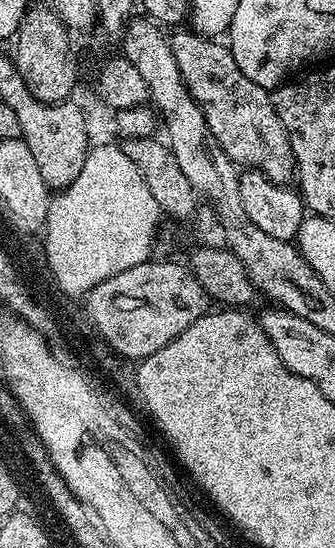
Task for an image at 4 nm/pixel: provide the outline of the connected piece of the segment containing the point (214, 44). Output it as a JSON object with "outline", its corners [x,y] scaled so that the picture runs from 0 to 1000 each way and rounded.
{"outline":[[[570,53],[534,57],[504,71],[510,95],[540,130],[546,151],[624,228],[624,243],[648,250],[648,265],[690,296],[725,308],[773,312],[794,327],[857,338],[884,325],[881,288],[863,265],[851,228],[827,214],[803,166],[743,148],[675,77],[642,68],[585,62]]]}

